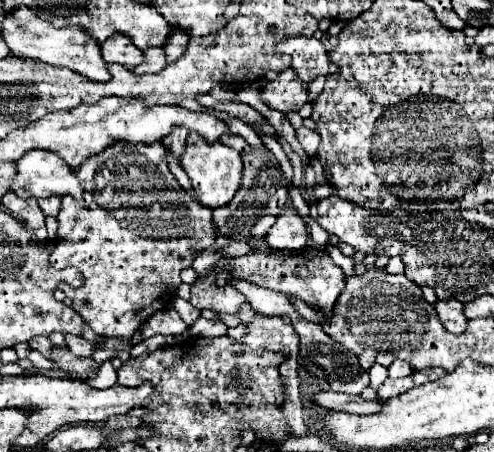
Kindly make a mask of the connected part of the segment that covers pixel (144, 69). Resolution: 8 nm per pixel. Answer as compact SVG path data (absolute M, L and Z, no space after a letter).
M148 48L148 50L144 50L144 62L140 66L136 66L134 72L138 76L154 74L154 72L160 72L164 66L166 66L164 50L162 48Z

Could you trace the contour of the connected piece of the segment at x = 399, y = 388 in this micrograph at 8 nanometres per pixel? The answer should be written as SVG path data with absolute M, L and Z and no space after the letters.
M406 376L406 378L398 378L398 380L388 378L388 380L378 388L378 398L388 400L388 398L394 398L394 396L400 396L400 394L408 392L410 388L414 388L414 382L412 382L410 376Z

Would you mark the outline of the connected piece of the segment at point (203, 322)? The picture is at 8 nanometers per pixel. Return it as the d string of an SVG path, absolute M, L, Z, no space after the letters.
M198 318L192 326L190 326L190 336L202 336L202 338L210 338L210 336L224 336L226 334L226 324L220 320L206 320L206 318Z

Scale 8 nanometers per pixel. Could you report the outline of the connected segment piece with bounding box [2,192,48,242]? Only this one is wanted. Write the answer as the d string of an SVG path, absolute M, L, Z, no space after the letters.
M8 192L2 198L2 204L6 206L6 210L10 210L12 216L16 216L22 224L26 224L26 228L30 228L38 240L42 240L42 242L48 240L46 224L44 224L44 212L40 210L36 199L22 200L14 192Z

